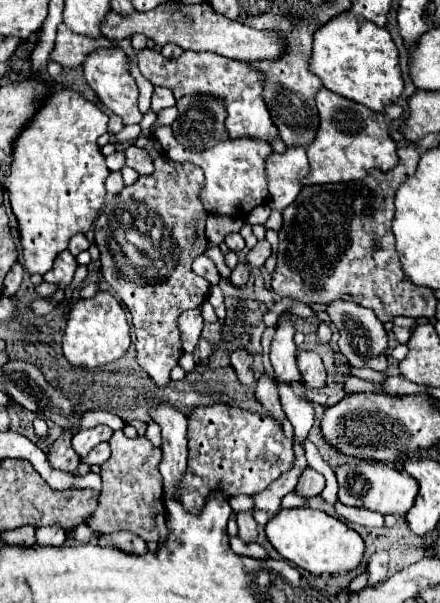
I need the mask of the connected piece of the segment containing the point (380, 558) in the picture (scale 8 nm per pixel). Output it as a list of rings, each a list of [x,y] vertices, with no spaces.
[[[378,551],[368,561],[368,585],[378,585],[388,575],[388,551]]]

